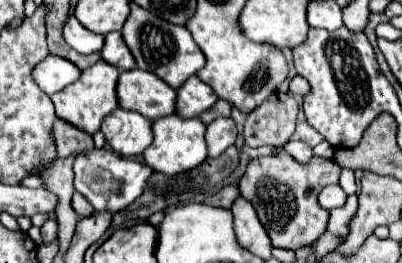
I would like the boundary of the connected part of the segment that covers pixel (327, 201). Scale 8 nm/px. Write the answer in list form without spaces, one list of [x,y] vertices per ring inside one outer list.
[[[328,185],[320,191],[318,203],[320,203],[320,207],[324,207],[328,211],[336,209],[336,207],[342,207],[346,203],[346,193],[340,185]]]

